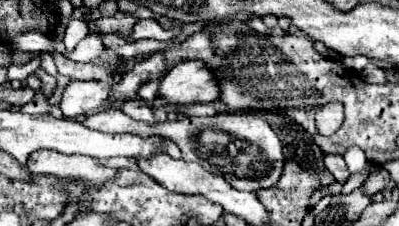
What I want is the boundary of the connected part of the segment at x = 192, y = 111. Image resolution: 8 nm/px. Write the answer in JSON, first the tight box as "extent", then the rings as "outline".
{"extent":[179,105,219,117],"outline":[[[189,105],[189,107],[183,107],[179,113],[187,115],[187,117],[193,117],[193,115],[207,115],[207,117],[215,117],[219,111],[213,107],[213,105]]]}

